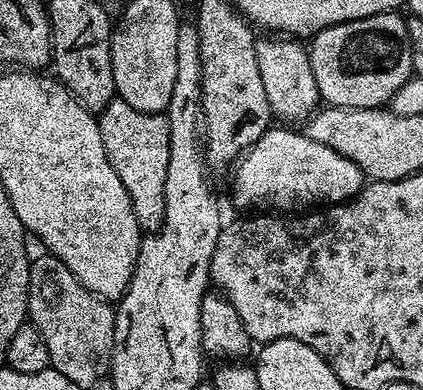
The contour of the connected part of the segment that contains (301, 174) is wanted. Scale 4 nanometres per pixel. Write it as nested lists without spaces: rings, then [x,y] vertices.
[[[269,128],[235,163],[232,198],[240,206],[260,206],[264,212],[300,212],[305,208],[324,208],[356,197],[366,185],[366,176],[334,148],[310,140],[296,128]]]

